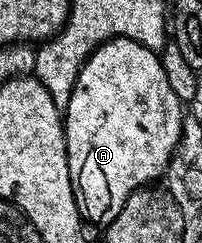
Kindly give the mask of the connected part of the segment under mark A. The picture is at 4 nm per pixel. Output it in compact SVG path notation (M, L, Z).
M116 37L95 48L76 78L76 86L64 109L66 157L78 213L87 225L112 223L126 199L137 188L150 186L165 177L166 167L180 142L184 104L168 86L162 57L135 40Z

